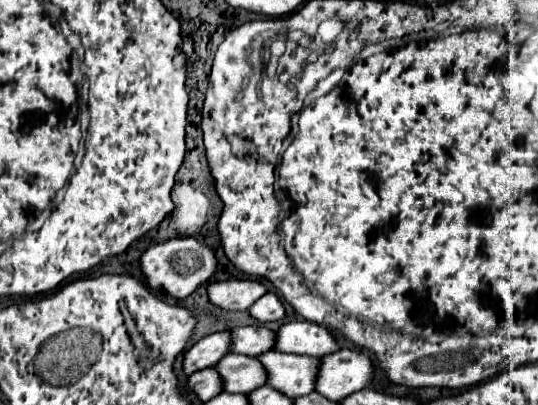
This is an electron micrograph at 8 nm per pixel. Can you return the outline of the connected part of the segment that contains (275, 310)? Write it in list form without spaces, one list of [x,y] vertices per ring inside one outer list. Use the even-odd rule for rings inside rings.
[[[267,292],[265,296],[261,296],[249,308],[249,312],[259,322],[273,322],[273,320],[285,318],[285,306],[283,306],[283,302],[279,300],[279,296],[275,292]]]

